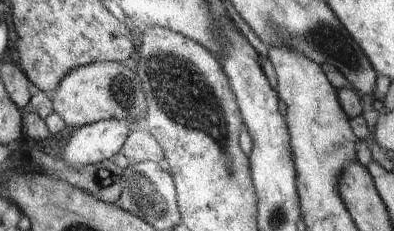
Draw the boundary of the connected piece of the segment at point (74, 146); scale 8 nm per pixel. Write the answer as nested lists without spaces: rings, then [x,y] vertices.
[[[104,119],[70,131],[70,139],[62,152],[62,159],[71,167],[81,169],[87,164],[112,161],[127,136],[142,128],[136,119]]]

